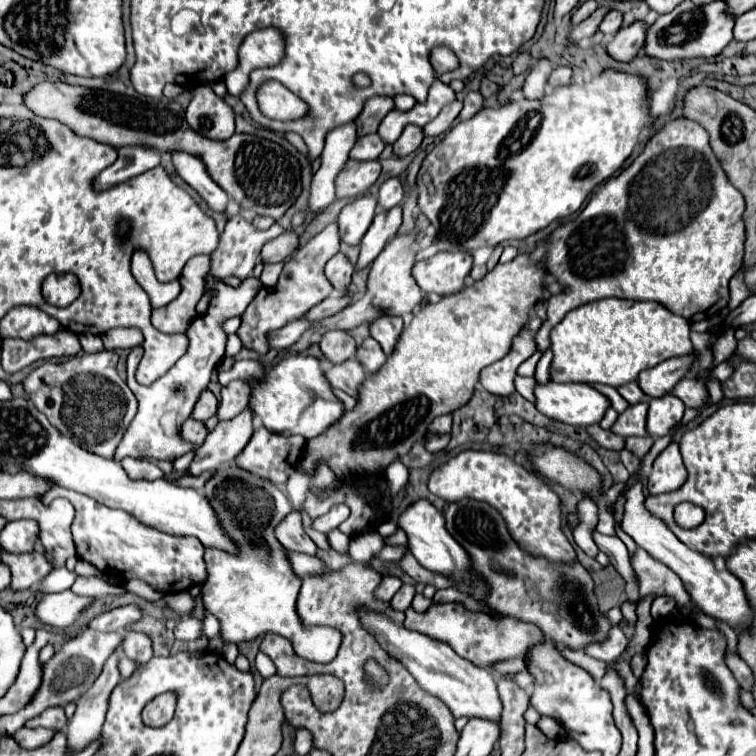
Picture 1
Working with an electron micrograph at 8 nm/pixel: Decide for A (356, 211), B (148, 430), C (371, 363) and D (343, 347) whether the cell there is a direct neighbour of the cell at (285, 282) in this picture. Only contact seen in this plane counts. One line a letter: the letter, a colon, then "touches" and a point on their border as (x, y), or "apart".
A: touches (338, 231)
B: touches (251, 301)
C: apart
D: apart

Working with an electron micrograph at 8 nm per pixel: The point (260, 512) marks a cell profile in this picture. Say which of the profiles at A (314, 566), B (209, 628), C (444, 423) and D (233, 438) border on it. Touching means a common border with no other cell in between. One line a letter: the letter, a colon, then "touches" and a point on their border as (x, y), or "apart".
A: touches (291, 566)
B: touches (219, 623)
C: apart
D: touches (223, 465)

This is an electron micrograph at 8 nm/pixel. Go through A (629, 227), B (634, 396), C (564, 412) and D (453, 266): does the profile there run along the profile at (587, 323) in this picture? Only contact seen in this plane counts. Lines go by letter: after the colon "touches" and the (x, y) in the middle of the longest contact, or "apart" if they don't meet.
A: touches (617, 297)
B: touches (626, 383)
C: touches (571, 382)
D: apart

